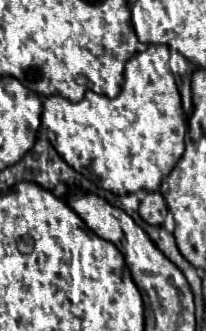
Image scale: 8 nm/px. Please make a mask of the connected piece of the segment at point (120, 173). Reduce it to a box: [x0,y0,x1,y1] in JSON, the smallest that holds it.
[40,45,187,195]

